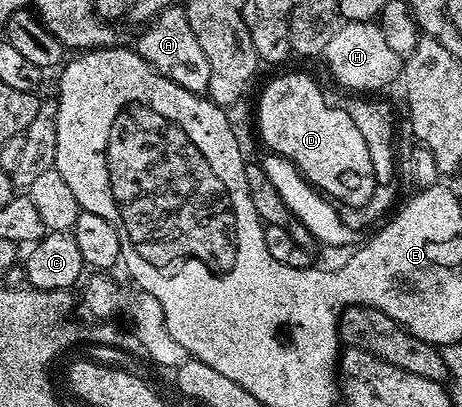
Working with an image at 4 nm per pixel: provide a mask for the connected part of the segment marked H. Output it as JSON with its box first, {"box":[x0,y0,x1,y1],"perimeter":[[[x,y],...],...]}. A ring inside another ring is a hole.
{"box":[325,21,404,93],"perimeter":[[[353,21],[344,22],[333,33],[325,52],[327,67],[331,75],[343,87],[348,87],[351,93],[379,93],[382,87],[398,80],[403,74],[404,60],[393,53],[393,48],[385,42],[378,22]]]}

